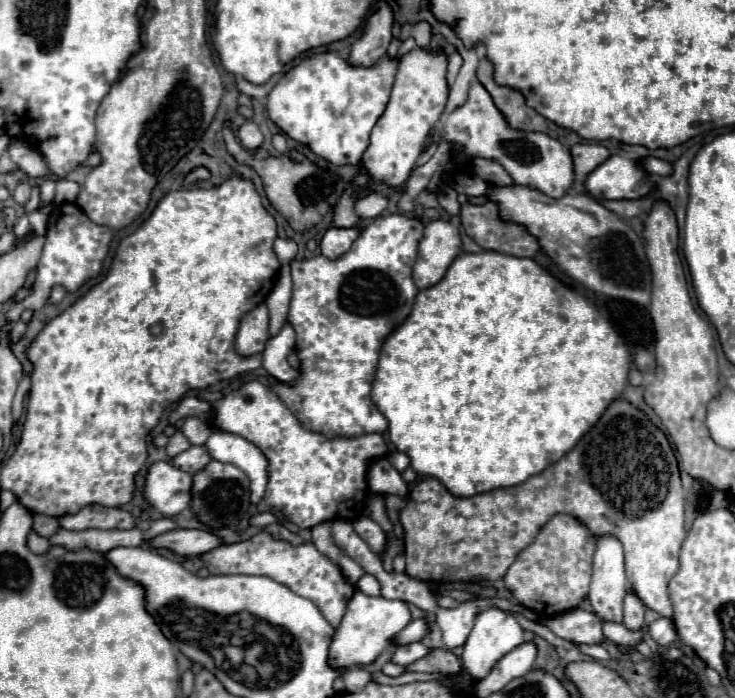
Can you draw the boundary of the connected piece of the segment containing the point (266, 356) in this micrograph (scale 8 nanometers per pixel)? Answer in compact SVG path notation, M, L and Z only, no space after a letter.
M284 322L280 332L272 338L268 338L268 346L262 352L262 366L272 374L278 382L292 384L298 376L298 372L288 364L288 354L294 350L294 338L296 332L290 326L290 322Z

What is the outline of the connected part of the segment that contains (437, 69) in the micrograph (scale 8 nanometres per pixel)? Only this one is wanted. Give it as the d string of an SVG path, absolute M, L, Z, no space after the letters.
M414 48L400 58L390 102L386 106L386 112L374 126L370 146L362 158L362 164L374 178L384 180L390 186L398 186L410 176L426 144L426 138L434 124L440 120L448 100L446 68L448 56L444 50Z

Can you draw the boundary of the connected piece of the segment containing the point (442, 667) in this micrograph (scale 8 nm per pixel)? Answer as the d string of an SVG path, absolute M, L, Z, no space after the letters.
M436 648L432 650L426 658L422 658L420 662L414 662L408 666L408 670L414 670L414 672L428 672L432 668L438 668L438 672L458 672L462 666L452 666L452 652L450 650L442 650L442 648Z

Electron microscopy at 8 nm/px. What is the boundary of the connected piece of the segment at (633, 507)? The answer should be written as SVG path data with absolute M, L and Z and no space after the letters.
M616 398L608 408L606 412L602 414L602 418L592 426L590 432L586 432L582 436L582 440L564 456L560 458L558 462L550 464L542 474L536 474L532 478L528 478L526 482L518 484L518 486L510 486L510 488L498 488L498 490L490 490L490 492L484 492L484 494L476 494L476 496L470 496L470 498L458 498L458 496L452 496L446 486L442 486L442 482L438 482L436 478L424 478L422 482L414 484L410 488L410 498L400 514L400 522L404 526L404 534L406 534L406 574L412 576L412 578L418 578L418 580L424 580L424 582L454 582L454 580L498 580L506 574L506 570L510 568L510 564L516 560L518 552L524 550L526 546L530 546L530 542L534 542L538 530L554 516L554 514L570 514L574 518L578 518L582 524L586 524L586 528L594 534L594 536L602 536L602 534L612 534L616 536L622 544L624 544L624 554L626 554L626 576L628 580L632 582L632 590L642 598L642 602L656 610L656 612L666 612L666 618L672 618L672 602L670 602L670 596L668 596L668 582L670 578L674 576L674 572L678 570L678 552L680 552L680 546L686 538L686 530L684 530L684 488L682 488L682 482L680 482L680 470L678 470L678 462L676 462L676 456L674 456L674 450L666 438L666 434L656 428L648 416L638 410L636 406L632 406L628 400L624 398Z

